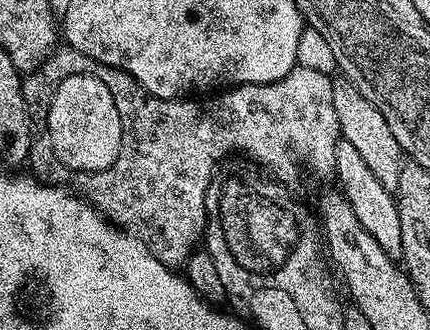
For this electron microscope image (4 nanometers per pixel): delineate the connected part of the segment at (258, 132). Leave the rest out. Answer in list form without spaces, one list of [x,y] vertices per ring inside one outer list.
[[[69,46],[55,47],[54,51],[46,57],[42,65],[34,72],[25,73],[22,76],[22,93],[24,94],[24,106],[26,113],[30,119],[31,125],[46,125],[48,122],[48,106],[52,106],[52,98],[56,94],[56,90],[60,86],[60,82],[64,82],[64,78],[72,78],[72,74],[88,74],[92,78],[100,78],[100,82],[104,82],[104,86],[108,86],[108,91],[112,93],[112,98],[116,102],[116,110],[120,110],[120,122],[122,126],[122,145],[120,146],[120,154],[116,158],[116,162],[112,162],[112,166],[108,166],[103,172],[93,173],[92,180],[94,184],[90,184],[84,191],[84,196],[89,203],[93,204],[107,220],[116,228],[122,229],[130,236],[133,236],[139,244],[143,244],[149,252],[160,262],[164,262],[169,268],[178,270],[186,263],[186,259],[196,251],[203,243],[204,233],[206,231],[206,191],[210,189],[212,181],[215,179],[214,167],[229,154],[230,151],[243,152],[246,156],[258,160],[258,164],[262,168],[267,168],[269,175],[275,181],[281,182],[283,185],[291,186],[298,180],[298,167],[303,164],[308,171],[314,176],[330,176],[335,175],[336,166],[336,150],[340,141],[343,139],[340,128],[340,121],[336,116],[336,107],[333,101],[333,92],[335,81],[330,81],[331,77],[327,73],[312,68],[303,68],[295,66],[288,75],[280,78],[271,84],[240,84],[237,86],[227,87],[225,90],[215,91],[206,100],[206,104],[202,100],[190,100],[194,98],[179,98],[177,100],[165,100],[159,96],[153,96],[148,90],[144,90],[144,86],[128,75],[127,72],[120,68],[113,68],[107,64],[102,64],[99,60],[93,60],[88,54],[80,54],[80,50]]]

